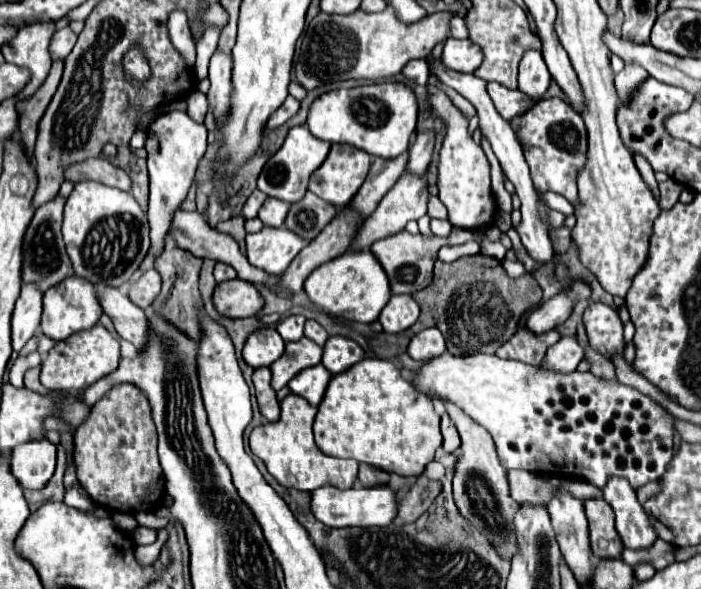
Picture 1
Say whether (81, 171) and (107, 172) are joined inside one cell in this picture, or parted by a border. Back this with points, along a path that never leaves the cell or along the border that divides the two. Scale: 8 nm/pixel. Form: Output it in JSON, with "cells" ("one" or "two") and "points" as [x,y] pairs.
{"cells":"one","points":[[94,170]]}

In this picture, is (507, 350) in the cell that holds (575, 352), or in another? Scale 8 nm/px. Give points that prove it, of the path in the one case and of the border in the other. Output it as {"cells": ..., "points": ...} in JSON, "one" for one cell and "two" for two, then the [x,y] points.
{"cells":"two","points":[[541,365],[543,359],[546,357],[547,351],[550,349],[550,346],[556,344],[556,342],[558,342],[558,340],[560,340],[561,337]]}

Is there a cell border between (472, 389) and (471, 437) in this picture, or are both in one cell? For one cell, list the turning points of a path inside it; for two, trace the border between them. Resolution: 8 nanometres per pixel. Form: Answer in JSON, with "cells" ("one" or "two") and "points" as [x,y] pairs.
{"cells":"two","points":[[445,399],[462,407],[462,410],[465,410],[466,414],[469,414],[470,418],[474,419],[474,422],[486,428],[493,438],[496,450]]}

